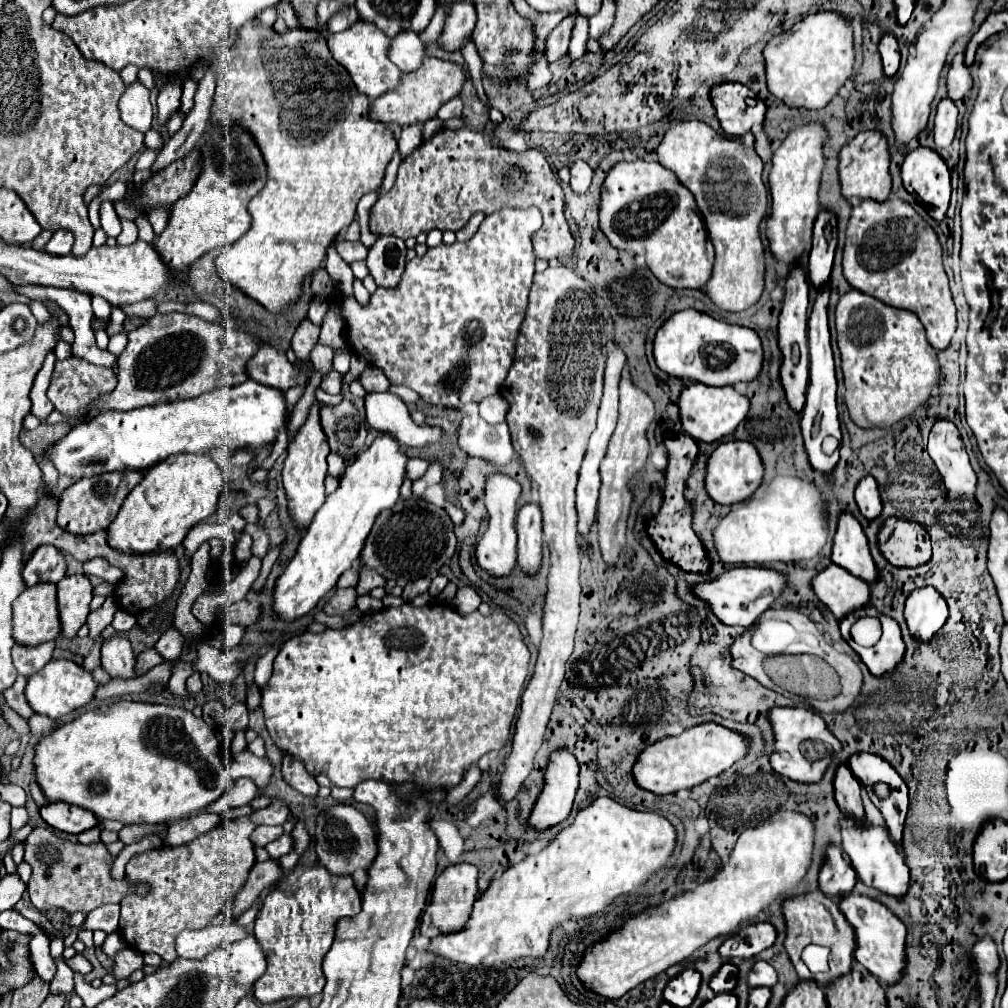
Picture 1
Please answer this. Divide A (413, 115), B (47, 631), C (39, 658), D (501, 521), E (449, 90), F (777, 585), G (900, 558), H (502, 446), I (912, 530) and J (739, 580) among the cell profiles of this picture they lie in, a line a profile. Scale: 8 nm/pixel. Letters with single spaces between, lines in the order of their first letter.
A E
B
C
D
F J
G I
H

